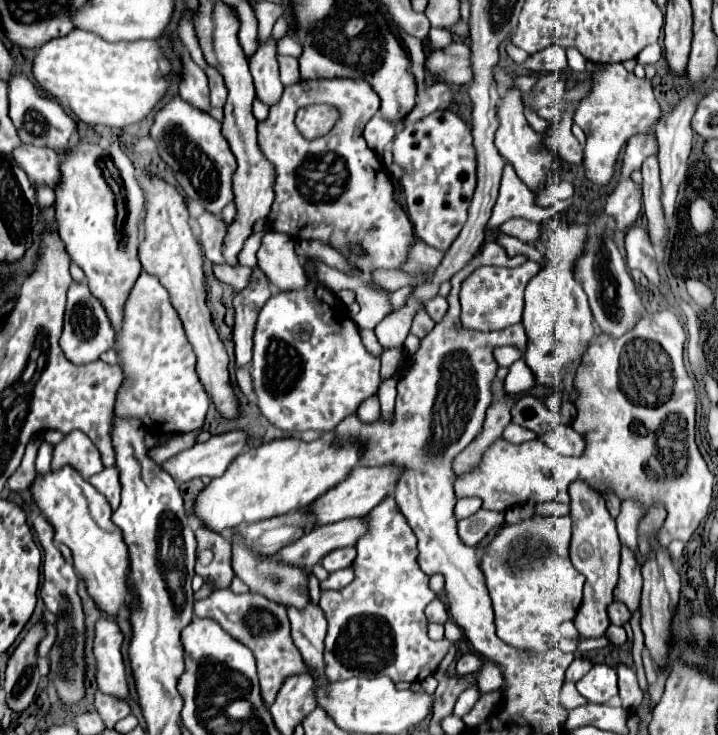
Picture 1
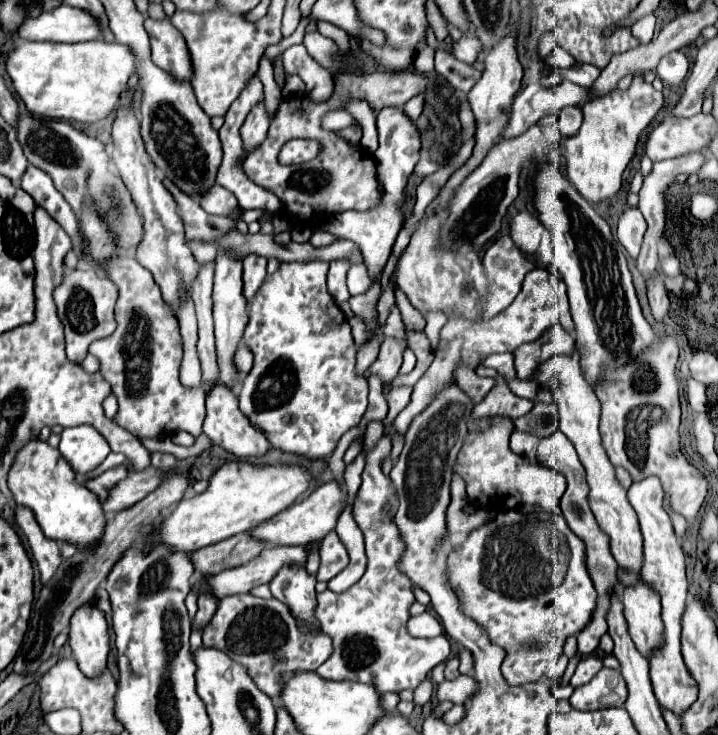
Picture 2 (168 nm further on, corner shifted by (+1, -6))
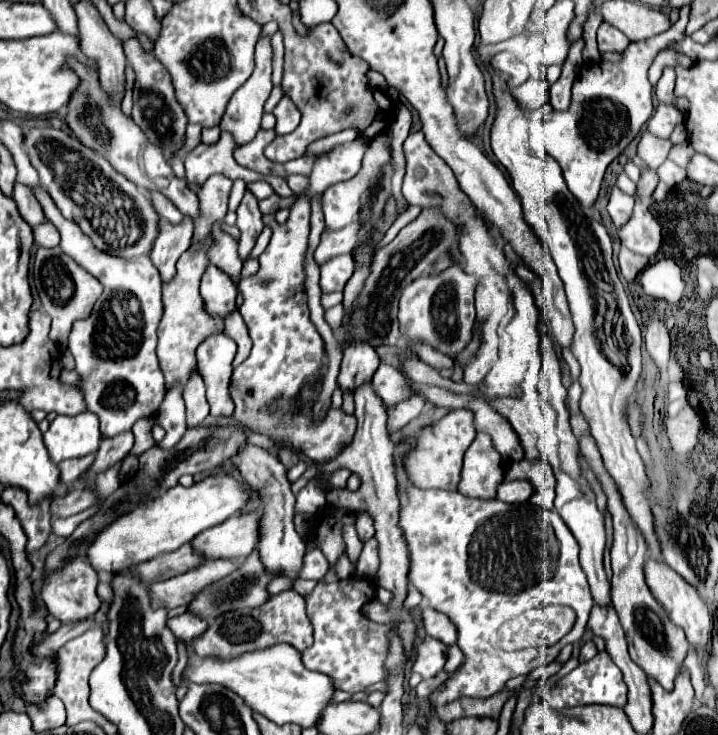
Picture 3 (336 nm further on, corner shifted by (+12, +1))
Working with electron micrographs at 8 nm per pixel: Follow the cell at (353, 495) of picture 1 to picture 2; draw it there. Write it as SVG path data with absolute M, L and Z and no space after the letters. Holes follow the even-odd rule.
M331 480L331 482L315 488L301 502L293 504L293 508L287 508L287 510L279 512L277 516L273 516L271 520L265 520L257 528L253 528L251 534L259 540L273 544L273 546L293 546L293 544L321 542L323 536L327 536L329 532L335 530L335 524L337 524L341 512L347 508L347 504L349 504L347 488L343 484L339 484L337 480Z

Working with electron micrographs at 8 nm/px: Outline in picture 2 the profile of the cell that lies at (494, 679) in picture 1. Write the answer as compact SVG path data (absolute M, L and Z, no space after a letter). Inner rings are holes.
M461 648L461 652L459 652L459 660L461 660L459 672L465 674L465 676L471 676L471 668L473 668L473 656L471 656L471 652L467 652L465 648Z

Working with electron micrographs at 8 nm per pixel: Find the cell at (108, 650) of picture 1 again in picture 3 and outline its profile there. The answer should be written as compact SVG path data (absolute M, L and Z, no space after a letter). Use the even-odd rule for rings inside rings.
M72 557L72 561L64 565L64 569L56 569L56 573L44 573L44 585L40 589L40 597L46 603L50 615L60 619L62 623L82 621L82 619L92 617L100 607L96 585L98 585L96 571L80 557Z

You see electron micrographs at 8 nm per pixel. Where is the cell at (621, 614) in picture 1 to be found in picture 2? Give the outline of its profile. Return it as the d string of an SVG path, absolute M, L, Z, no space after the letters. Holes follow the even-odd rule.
M637 584L625 588L621 602L631 640L643 656L649 656L657 646L663 644L659 596L655 590L651 592L647 584Z

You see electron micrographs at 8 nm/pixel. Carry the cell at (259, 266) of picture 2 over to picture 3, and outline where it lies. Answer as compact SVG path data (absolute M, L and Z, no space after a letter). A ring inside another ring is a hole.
M246 189L246 193L244 193L244 197L242 197L236 213L238 213L236 225L238 225L240 231L242 231L240 243L238 243L238 253L240 253L242 261L246 261L246 259L248 259L248 253L252 251L252 247L254 247L254 243L256 243L256 239L258 239L258 235L260 235L262 229L264 229L262 213L260 213L260 209L258 209L258 199L256 199L248 189Z

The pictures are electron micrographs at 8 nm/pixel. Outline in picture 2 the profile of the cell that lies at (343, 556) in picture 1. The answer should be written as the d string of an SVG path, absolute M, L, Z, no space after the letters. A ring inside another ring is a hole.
M331 532L323 538L319 556L321 556L321 566L317 572L317 580L321 580L321 582L329 582L349 564L347 550L335 532Z

